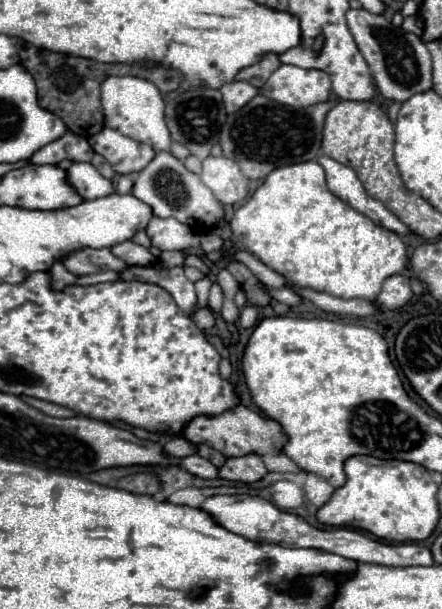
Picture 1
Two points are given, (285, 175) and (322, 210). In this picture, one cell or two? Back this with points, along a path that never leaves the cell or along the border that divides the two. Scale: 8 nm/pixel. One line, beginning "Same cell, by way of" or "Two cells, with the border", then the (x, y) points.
Same cell, by way of (307, 190), (326, 202)

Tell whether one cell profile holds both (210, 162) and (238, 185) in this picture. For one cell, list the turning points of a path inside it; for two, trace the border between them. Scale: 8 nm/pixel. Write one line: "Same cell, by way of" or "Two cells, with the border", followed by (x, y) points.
Same cell, by way of (228, 172)

